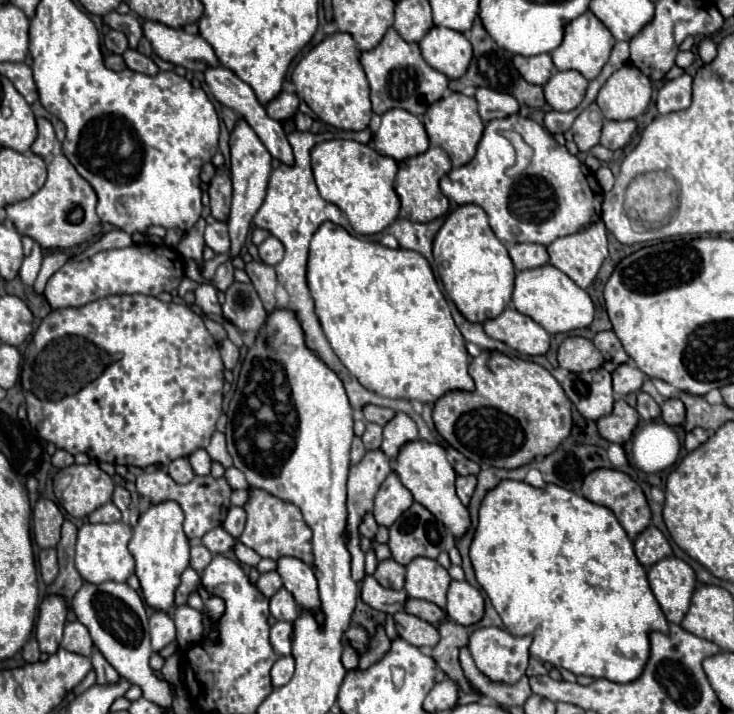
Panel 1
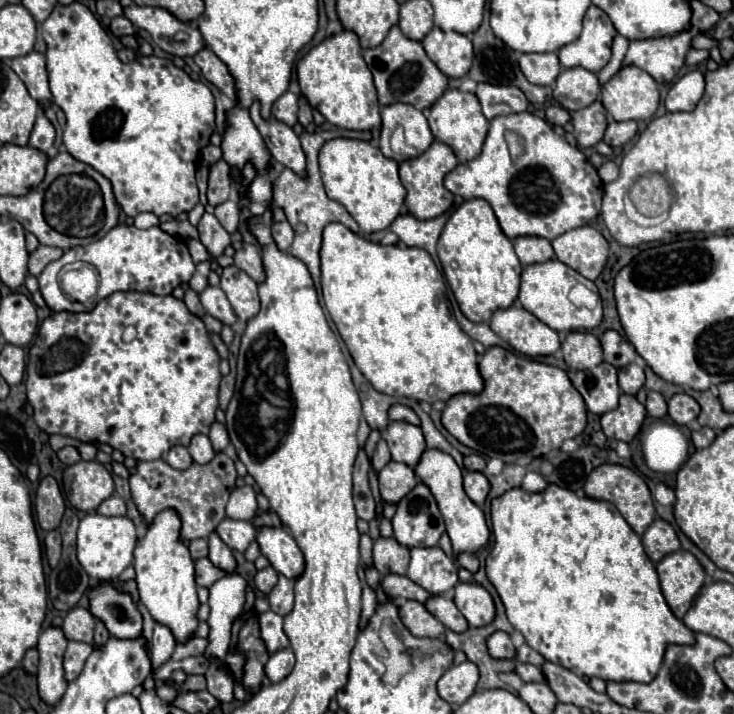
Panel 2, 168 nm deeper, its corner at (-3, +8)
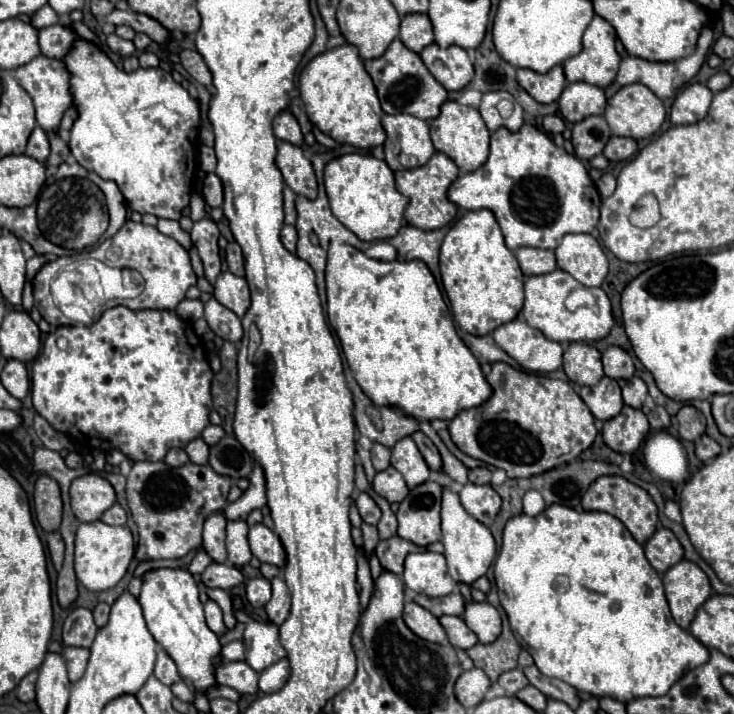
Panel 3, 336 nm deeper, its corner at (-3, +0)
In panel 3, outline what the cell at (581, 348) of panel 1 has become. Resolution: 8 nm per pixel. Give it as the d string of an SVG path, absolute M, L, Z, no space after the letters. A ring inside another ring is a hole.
M571 342L563 356L563 368L567 378L575 384L594 386L603 378L601 352L589 344Z

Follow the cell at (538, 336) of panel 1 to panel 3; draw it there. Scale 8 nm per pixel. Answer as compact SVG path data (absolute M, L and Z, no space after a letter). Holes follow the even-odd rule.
M521 318L495 328L493 338L523 370L548 374L561 366L563 346L545 338L537 328L531 328Z

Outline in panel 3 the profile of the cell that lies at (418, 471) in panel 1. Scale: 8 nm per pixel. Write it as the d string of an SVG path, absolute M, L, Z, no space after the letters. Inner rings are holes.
M443 488L443 500L441 500L441 522L443 522L443 546L445 546L445 558L449 566L449 574L455 582L467 582L473 584L479 576L487 572L495 558L495 540L491 536L491 530L469 516L469 512L463 508L459 494L453 494L451 488Z

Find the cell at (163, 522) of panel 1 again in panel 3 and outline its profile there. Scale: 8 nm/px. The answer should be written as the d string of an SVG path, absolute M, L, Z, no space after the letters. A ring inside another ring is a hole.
M153 568L143 574L143 586L139 604L149 632L161 644L161 648L175 660L179 674L189 678L199 692L205 692L215 684L213 668L219 662L221 644L203 618L203 604L199 602L197 580L187 568Z

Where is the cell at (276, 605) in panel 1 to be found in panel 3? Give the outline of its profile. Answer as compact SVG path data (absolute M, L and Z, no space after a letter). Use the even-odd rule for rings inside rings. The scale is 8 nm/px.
M273 578L271 580L271 586L273 586L273 596L269 600L269 604L265 606L267 610L267 616L273 624L283 624L291 612L291 594L289 594L289 588L285 584L283 578Z

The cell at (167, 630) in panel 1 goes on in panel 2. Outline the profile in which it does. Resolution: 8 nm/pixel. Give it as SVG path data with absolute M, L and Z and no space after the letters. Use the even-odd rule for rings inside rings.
M155 624L153 638L151 638L153 668L159 668L167 660L171 660L173 650L175 650L175 640L173 640L173 634L169 632L169 628L165 628L163 624Z

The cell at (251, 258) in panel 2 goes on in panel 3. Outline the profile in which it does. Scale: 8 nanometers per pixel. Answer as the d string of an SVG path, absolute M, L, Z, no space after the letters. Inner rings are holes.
M229 242L227 246L227 266L235 276L245 274L245 264L243 264L243 252L237 242Z

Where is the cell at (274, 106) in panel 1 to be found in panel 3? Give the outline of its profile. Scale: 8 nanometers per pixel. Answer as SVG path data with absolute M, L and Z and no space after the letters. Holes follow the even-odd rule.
M283 110L283 112L279 112L275 116L275 120L273 120L273 132L275 132L277 140L285 140L285 142L291 142L295 146L299 146L303 142L301 128L299 128L295 116L289 110Z

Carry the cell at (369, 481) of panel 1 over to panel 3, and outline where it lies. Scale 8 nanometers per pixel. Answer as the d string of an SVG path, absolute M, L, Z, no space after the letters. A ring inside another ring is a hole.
M373 444L373 450L371 450L371 458L373 458L373 468L377 472L389 468L389 458L391 458L391 450L381 446L381 444Z

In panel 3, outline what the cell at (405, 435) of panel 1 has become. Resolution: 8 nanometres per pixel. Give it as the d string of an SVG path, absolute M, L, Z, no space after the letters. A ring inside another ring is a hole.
M409 436L401 438L391 448L391 460L393 460L391 466L397 468L403 474L409 488L415 488L415 486L427 482L429 476L431 476L431 470L429 470L427 462L423 460L421 452L417 450L415 442Z

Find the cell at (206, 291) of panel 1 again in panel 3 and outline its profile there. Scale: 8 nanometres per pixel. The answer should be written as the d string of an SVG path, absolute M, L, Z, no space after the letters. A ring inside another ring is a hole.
M211 298L205 304L205 314L203 318L207 320L209 328L223 340L229 342L239 342L243 336L243 328L241 328L241 320L237 318L235 312L231 312L229 308L225 308L223 304L219 304L215 298Z

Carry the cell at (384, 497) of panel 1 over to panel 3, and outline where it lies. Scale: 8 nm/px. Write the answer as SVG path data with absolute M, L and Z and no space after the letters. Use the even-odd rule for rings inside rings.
M387 468L383 472L377 472L375 474L375 480L373 480L373 490L385 498L387 502L401 502L405 500L405 496L409 494L409 488L403 480L403 476L395 470L395 468Z

